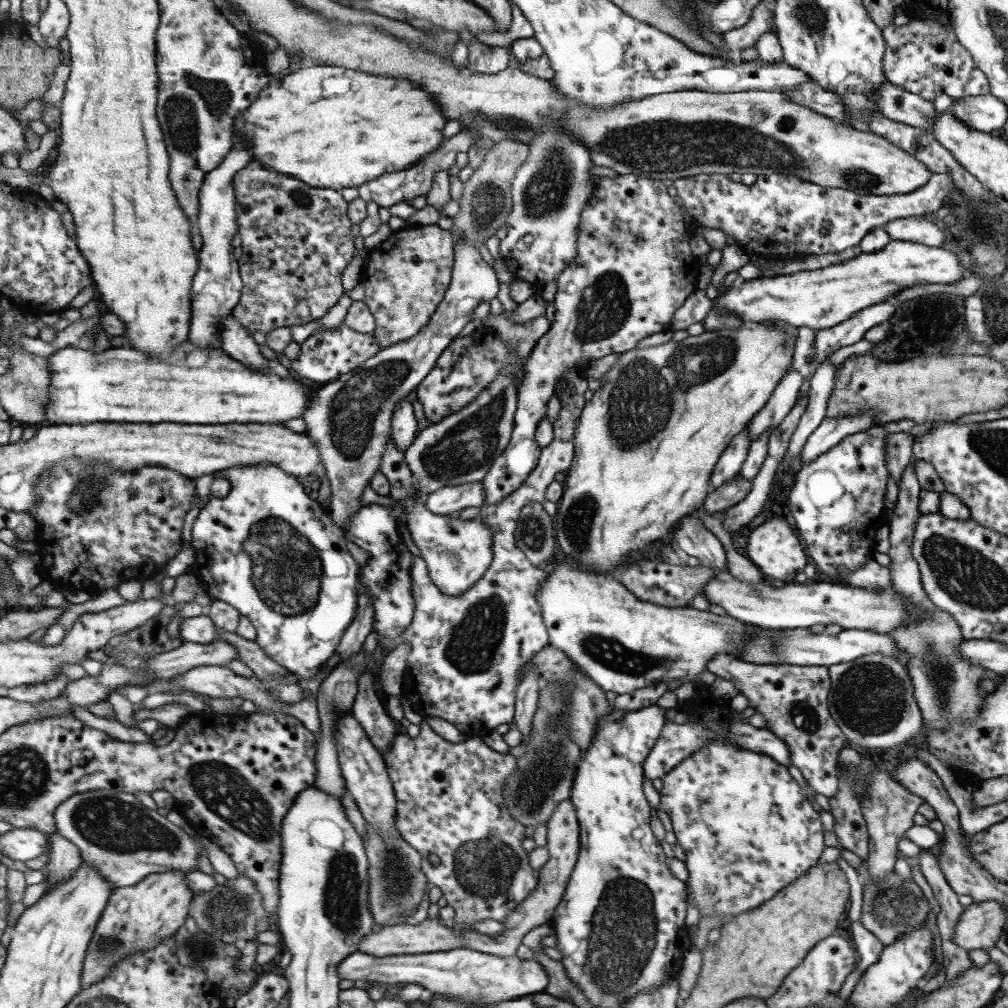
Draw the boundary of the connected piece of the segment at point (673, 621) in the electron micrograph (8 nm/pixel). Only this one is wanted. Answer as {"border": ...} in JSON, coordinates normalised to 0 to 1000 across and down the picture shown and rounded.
{"border":[[[555,558],[549,566],[543,568],[541,575],[536,579],[532,587],[532,596],[535,598],[539,619],[544,629],[544,639],[560,647],[563,653],[591,680],[600,687],[610,687],[610,688],[624,688],[629,685],[644,681],[648,678],[664,679],[664,677],[690,677],[693,678],[691,671],[700,665],[702,655],[705,655],[710,649],[723,649],[731,654],[732,649],[738,645],[738,635],[742,633],[742,627],[746,620],[736,618],[734,615],[726,611],[711,610],[704,606],[691,605],[686,601],[660,603],[658,600],[646,599],[638,597],[630,593],[616,578],[612,577],[606,571],[598,569],[590,569],[574,564],[566,559]]]}

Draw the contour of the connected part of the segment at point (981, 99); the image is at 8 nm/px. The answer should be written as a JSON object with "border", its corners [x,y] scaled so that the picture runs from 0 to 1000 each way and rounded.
{"border":[[[983,92],[956,95],[946,98],[946,101],[938,107],[951,121],[961,127],[976,132],[992,133],[997,118],[999,117],[999,105]]]}

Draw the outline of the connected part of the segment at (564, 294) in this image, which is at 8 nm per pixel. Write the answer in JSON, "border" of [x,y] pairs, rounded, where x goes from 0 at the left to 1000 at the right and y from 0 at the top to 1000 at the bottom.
{"border":[[[632,174],[589,175],[587,191],[575,210],[570,257],[551,277],[552,290],[548,299],[551,313],[545,327],[532,337],[521,355],[519,381],[512,385],[512,406],[508,430],[499,448],[489,455],[477,478],[480,500],[491,500],[509,488],[531,464],[536,442],[530,438],[533,420],[542,413],[542,401],[550,389],[551,380],[566,365],[578,364],[602,351],[618,350],[640,333],[664,327],[670,308],[690,287],[695,264],[684,247],[685,235],[674,205],[654,178]]]}

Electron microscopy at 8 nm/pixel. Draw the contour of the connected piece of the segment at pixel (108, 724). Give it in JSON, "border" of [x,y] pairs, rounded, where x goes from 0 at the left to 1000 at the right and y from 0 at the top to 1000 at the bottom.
{"border":[[[74,700],[70,706],[75,712],[78,712],[84,720],[94,722],[94,724],[100,724],[100,726],[104,726],[109,732],[118,734],[118,736],[128,736],[131,738],[132,736],[138,736],[138,738],[141,738],[149,737],[153,733],[148,732],[137,722],[123,720],[116,714],[94,711],[86,705],[85,701]]]}

